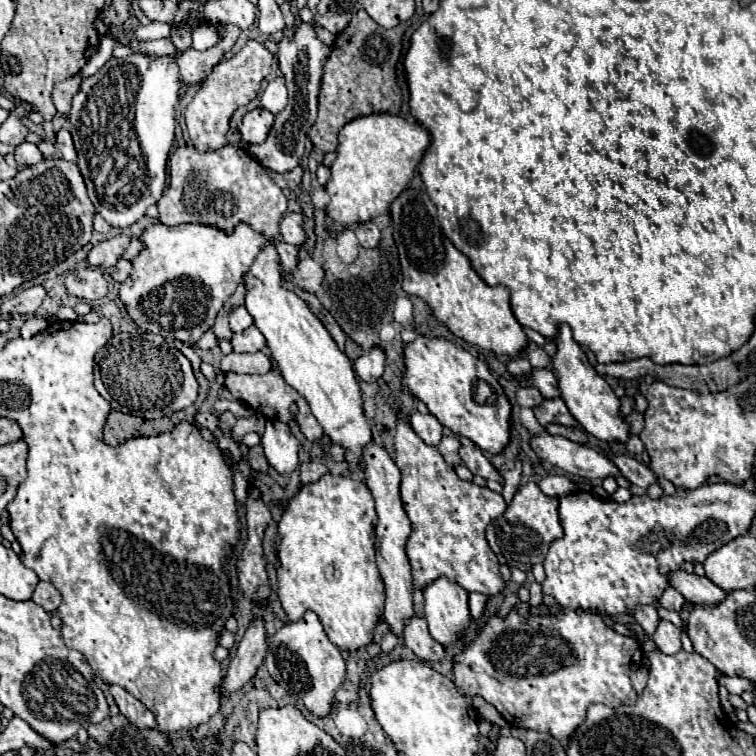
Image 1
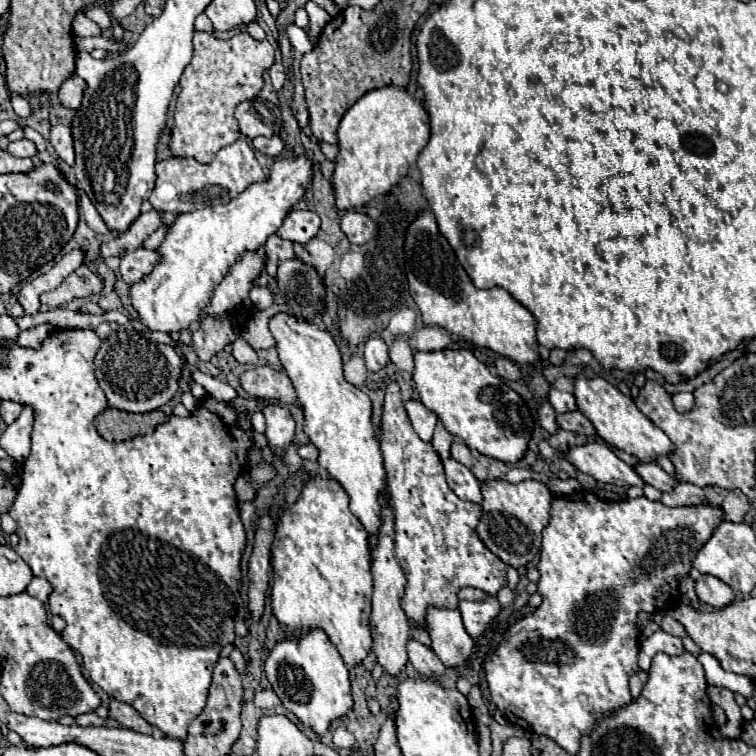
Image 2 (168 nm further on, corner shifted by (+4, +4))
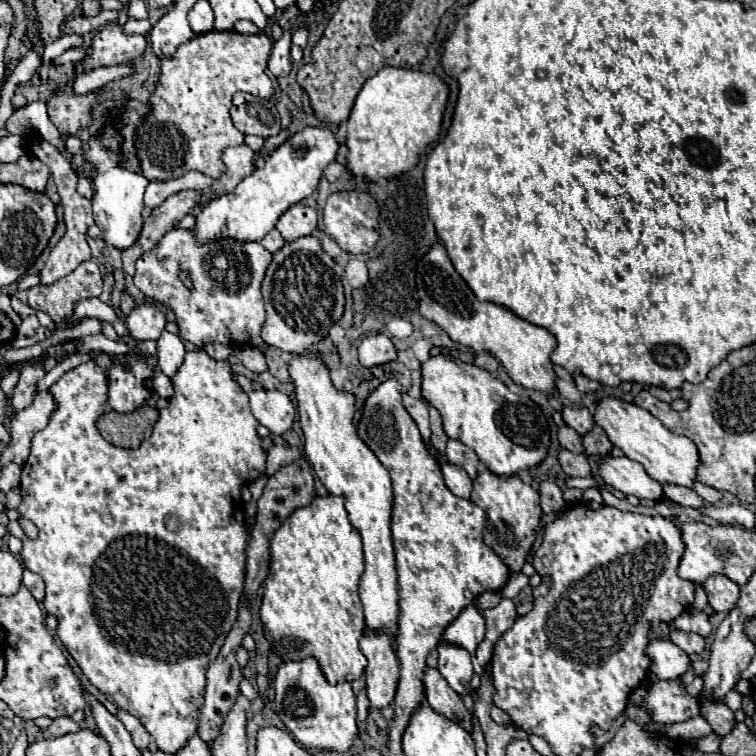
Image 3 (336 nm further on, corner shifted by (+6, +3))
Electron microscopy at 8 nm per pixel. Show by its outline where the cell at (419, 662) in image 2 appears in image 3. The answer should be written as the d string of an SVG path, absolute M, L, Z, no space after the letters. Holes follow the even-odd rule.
M427 667L425 671L425 699L433 711L449 717L451 721L457 721L457 725L461 725L467 733L473 731L473 719L471 713L465 709L463 699L447 685L441 673L431 667Z

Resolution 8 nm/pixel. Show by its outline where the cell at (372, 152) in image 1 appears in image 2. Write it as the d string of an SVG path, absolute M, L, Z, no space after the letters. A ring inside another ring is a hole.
M385 86L379 90L371 90L361 96L343 116L339 128L339 154L335 158L335 172L333 172L333 190L335 190L335 204L339 210L363 210L373 198L385 196L391 192L393 186L407 174L407 170L417 162L419 152L427 146L431 136L429 132L429 116L421 102L417 102L411 94L403 88Z

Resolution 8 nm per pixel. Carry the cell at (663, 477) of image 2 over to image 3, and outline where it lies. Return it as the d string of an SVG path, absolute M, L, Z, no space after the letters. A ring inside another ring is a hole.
M663 485L663 489L665 489L665 497L673 503L679 503L685 507L695 507L695 509L705 505L705 501L693 489L679 487L679 485Z

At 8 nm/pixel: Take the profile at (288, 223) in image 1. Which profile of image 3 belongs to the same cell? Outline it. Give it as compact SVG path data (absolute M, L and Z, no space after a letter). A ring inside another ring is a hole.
M291 205L277 221L277 229L285 241L295 241L299 237L311 235L317 229L317 211L309 205Z

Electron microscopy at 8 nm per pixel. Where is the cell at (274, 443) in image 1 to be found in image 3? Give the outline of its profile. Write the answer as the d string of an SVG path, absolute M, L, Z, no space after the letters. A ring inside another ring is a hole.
M251 391L249 401L255 419L271 433L281 435L293 425L295 405L291 403L289 395L281 391Z

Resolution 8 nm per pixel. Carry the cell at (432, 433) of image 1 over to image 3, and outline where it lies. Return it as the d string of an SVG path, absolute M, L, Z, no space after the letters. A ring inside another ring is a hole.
M407 393L403 395L403 405L407 409L407 413L413 417L413 421L417 423L419 427L419 433L423 437L423 441L427 443L429 437L431 437L431 431L429 431L429 413L427 413L427 405L421 401L421 399L413 399L409 397Z

